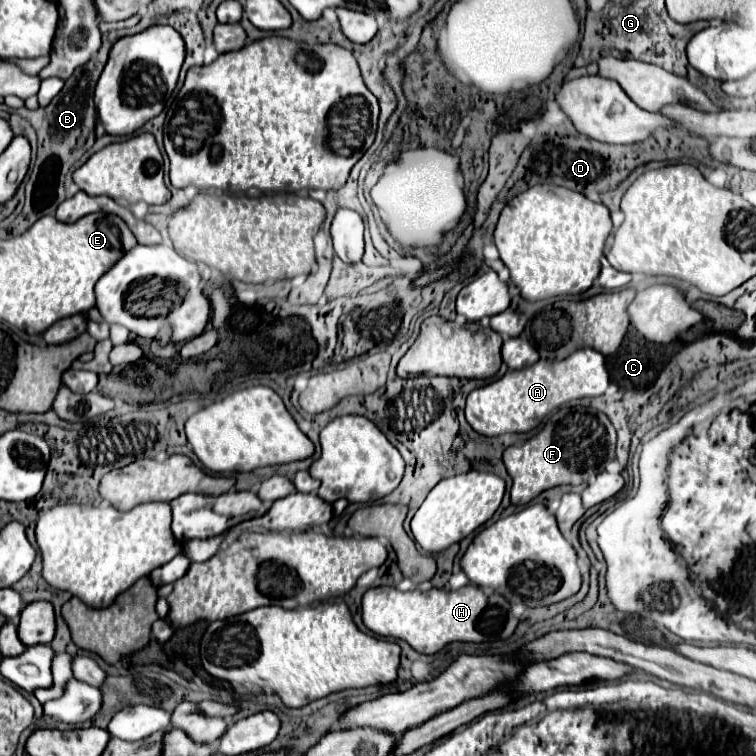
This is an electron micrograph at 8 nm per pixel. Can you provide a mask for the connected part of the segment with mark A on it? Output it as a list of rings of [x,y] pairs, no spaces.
[[[581,348],[559,362],[539,360],[525,370],[511,370],[501,380],[473,390],[467,396],[465,418],[471,428],[483,436],[499,436],[505,432],[529,432],[561,404],[587,396],[601,396],[609,386],[605,358],[593,348]]]

